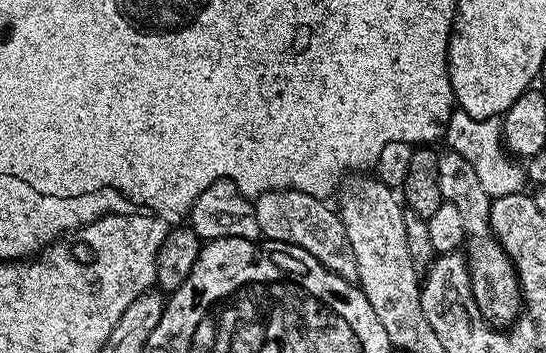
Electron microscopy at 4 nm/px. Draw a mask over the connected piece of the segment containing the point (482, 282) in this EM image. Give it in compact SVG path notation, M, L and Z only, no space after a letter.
M447 149L439 153L438 163L440 164L440 192L445 201L456 206L457 211L463 217L463 228L465 230L464 257L466 265L470 267L470 287L472 296L476 300L476 308L482 314L482 321L495 328L509 328L518 321L518 315L522 313L522 287L518 285L518 271L514 263L510 261L510 255L498 245L497 237L490 229L490 203L492 199L480 186L479 177L475 169L468 164L454 150Z

